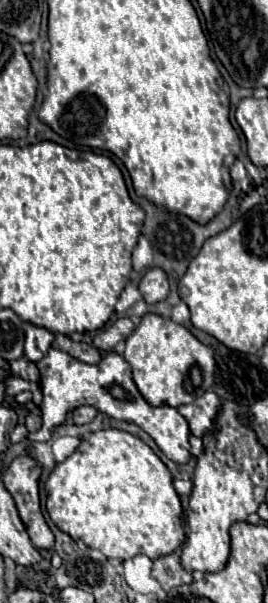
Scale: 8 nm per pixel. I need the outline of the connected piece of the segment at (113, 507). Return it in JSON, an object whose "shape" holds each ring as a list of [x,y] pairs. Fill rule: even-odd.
{"shape":[[[115,428],[91,432],[87,438],[81,440],[79,448],[77,448],[67,460],[59,462],[59,464],[53,468],[53,472],[51,472],[51,476],[49,476],[49,480],[47,480],[45,486],[47,486],[47,504],[45,504],[45,506],[47,506],[49,518],[53,520],[53,524],[55,524],[61,532],[69,534],[73,540],[83,540],[89,548],[101,550],[109,560],[119,560],[119,562],[123,562],[123,560],[127,560],[127,558],[133,558],[135,554],[145,554],[145,556],[151,558],[151,572],[153,572],[153,562],[155,562],[155,558],[167,556],[167,554],[171,554],[171,552],[175,552],[175,550],[183,544],[183,540],[185,540],[185,528],[183,528],[183,518],[181,518],[181,516],[183,516],[183,508],[181,508],[181,500],[179,500],[179,496],[177,496],[177,492],[175,492],[175,488],[173,488],[171,472],[167,470],[167,466],[161,462],[161,458],[159,458],[145,442],[141,442],[137,436],[133,436],[133,434],[129,434],[129,432],[121,432],[121,430],[115,430]]]}

